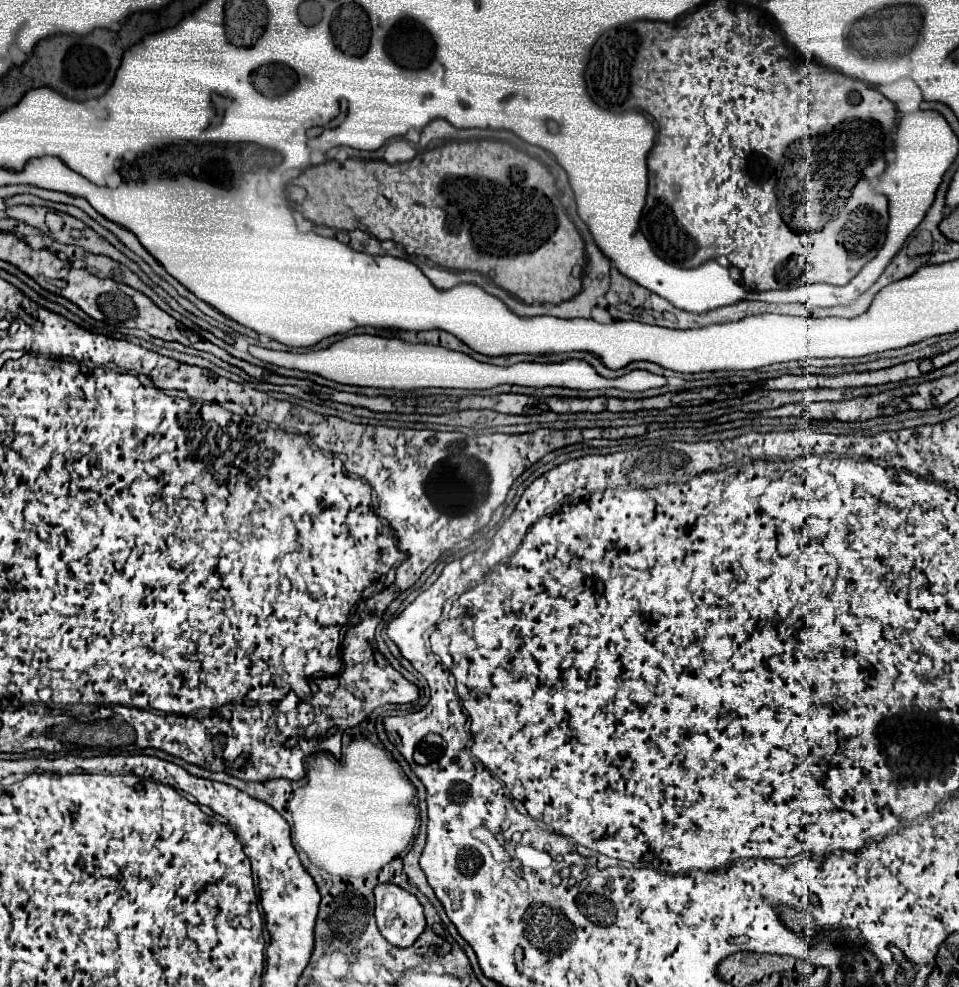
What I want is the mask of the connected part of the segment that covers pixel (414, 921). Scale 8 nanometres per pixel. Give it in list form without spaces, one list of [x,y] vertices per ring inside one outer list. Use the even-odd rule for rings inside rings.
[[[379,884],[373,896],[375,918],[383,938],[397,948],[409,948],[425,930],[425,914],[419,900],[395,884]]]

